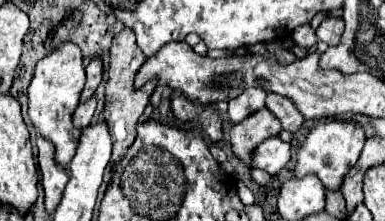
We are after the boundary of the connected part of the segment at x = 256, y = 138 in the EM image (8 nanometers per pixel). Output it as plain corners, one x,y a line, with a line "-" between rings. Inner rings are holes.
268,108
256,110
242,122
234,124
230,130
230,142
232,142
232,152
236,158
242,160
242,164
252,170
252,154
256,146
272,136
278,136
282,130
282,124
278,118

